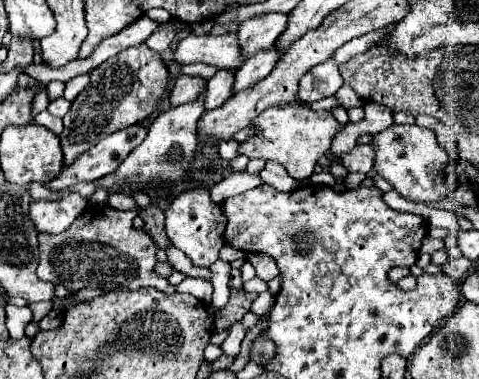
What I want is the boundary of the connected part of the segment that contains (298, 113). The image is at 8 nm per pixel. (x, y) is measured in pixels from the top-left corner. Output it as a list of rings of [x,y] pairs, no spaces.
[[[299,101],[285,107],[265,109],[261,115],[257,115],[251,127],[257,129],[257,133],[239,143],[239,153],[247,155],[249,159],[275,161],[283,165],[293,179],[307,179],[313,173],[317,159],[323,157],[325,151],[329,151],[331,139],[341,129],[341,125],[329,111],[313,111]]]

